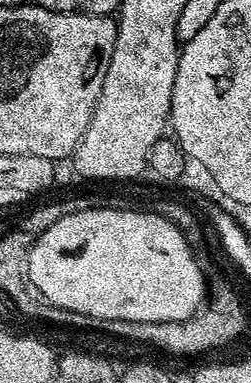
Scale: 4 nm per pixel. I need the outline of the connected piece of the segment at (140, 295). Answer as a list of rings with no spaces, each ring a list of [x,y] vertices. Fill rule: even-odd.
[[[96,205],[83,212],[71,213],[63,216],[61,220],[51,225],[46,232],[38,234],[33,241],[33,247],[29,250],[29,262],[27,264],[27,278],[32,290],[37,291],[46,300],[48,306],[60,307],[65,311],[73,311],[75,314],[85,314],[87,317],[103,318],[107,321],[133,321],[133,322],[159,322],[159,321],[183,321],[190,319],[192,315],[201,310],[207,299],[207,283],[205,287],[205,275],[193,256],[194,248],[189,245],[184,233],[163,216],[154,214],[151,210],[137,209],[125,210],[123,208],[111,208],[106,205]]]

